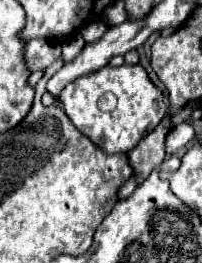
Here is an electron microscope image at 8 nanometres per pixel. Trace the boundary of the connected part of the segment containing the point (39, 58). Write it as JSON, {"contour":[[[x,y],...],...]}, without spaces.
{"contour":[[[29,41],[25,45],[25,65],[33,71],[45,71],[49,65],[53,65],[61,55],[61,45],[53,45],[51,41]]]}

